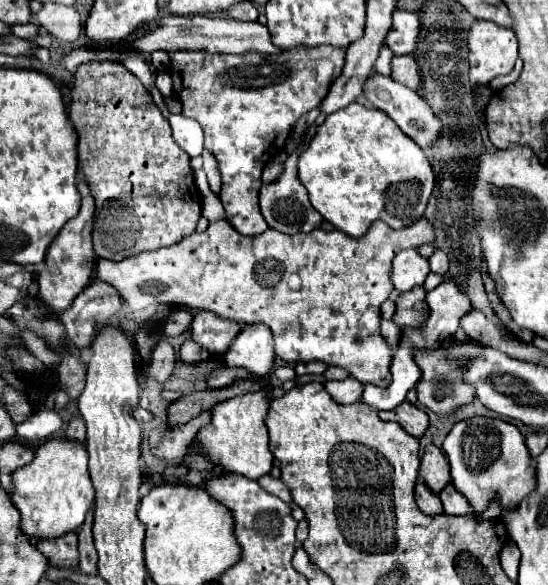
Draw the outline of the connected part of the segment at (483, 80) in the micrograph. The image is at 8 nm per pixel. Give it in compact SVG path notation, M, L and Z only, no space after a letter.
M476 20L468 28L468 50L470 86L488 86L494 76L512 72L518 58L518 44L514 32L486 20Z

